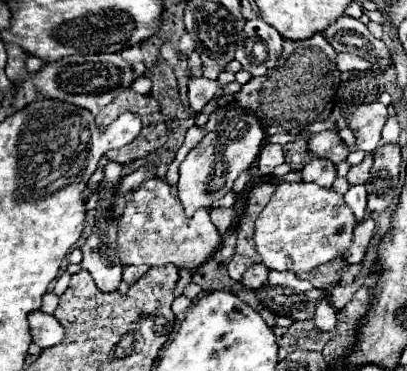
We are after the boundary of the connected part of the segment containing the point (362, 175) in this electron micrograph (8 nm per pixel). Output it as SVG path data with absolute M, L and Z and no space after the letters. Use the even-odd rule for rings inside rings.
M368 154L362 164L350 168L350 172L348 172L348 176L346 176L346 180L350 182L350 186L364 184L364 182L368 180L368 176L370 176L370 168L372 168L372 154Z

